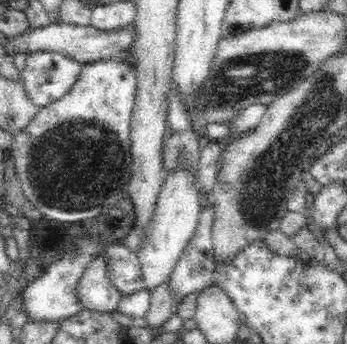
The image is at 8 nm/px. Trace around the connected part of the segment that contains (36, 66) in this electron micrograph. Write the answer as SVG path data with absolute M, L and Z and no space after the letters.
M34 52L26 57L21 82L28 98L43 107L70 90L83 66L60 53Z

